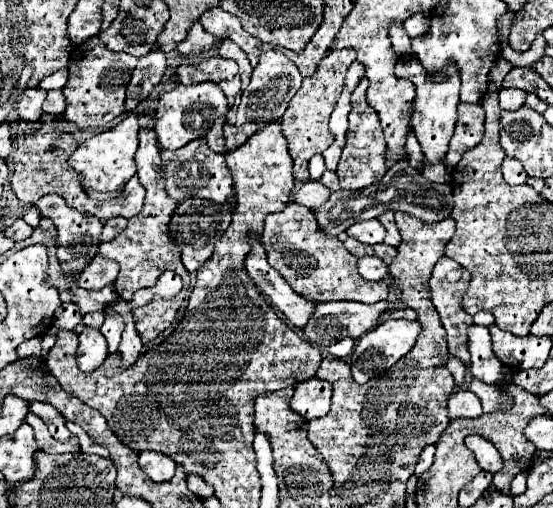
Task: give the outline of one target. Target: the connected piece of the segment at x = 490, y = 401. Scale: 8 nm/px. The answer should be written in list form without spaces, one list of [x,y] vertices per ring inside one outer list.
[[[472,379],[468,389],[480,397],[484,411],[496,411],[496,407],[506,407],[506,403],[510,403],[510,399],[506,395],[502,395],[500,387],[496,387],[496,385],[486,385],[484,381]]]

